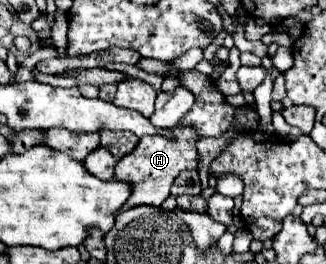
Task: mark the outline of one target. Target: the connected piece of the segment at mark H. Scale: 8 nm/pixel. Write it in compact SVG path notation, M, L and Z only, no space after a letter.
M178 124L170 130L174 132L174 138L166 138L164 134L142 136L138 146L134 148L134 152L130 152L122 160L118 160L116 178L122 182L132 182L132 186L134 186L124 208L134 208L134 206L142 206L142 204L160 206L170 196L170 186L180 172L198 170L198 166L200 166L198 150L196 150L196 144L200 140L198 132L194 132L194 128L182 128L182 124Z

